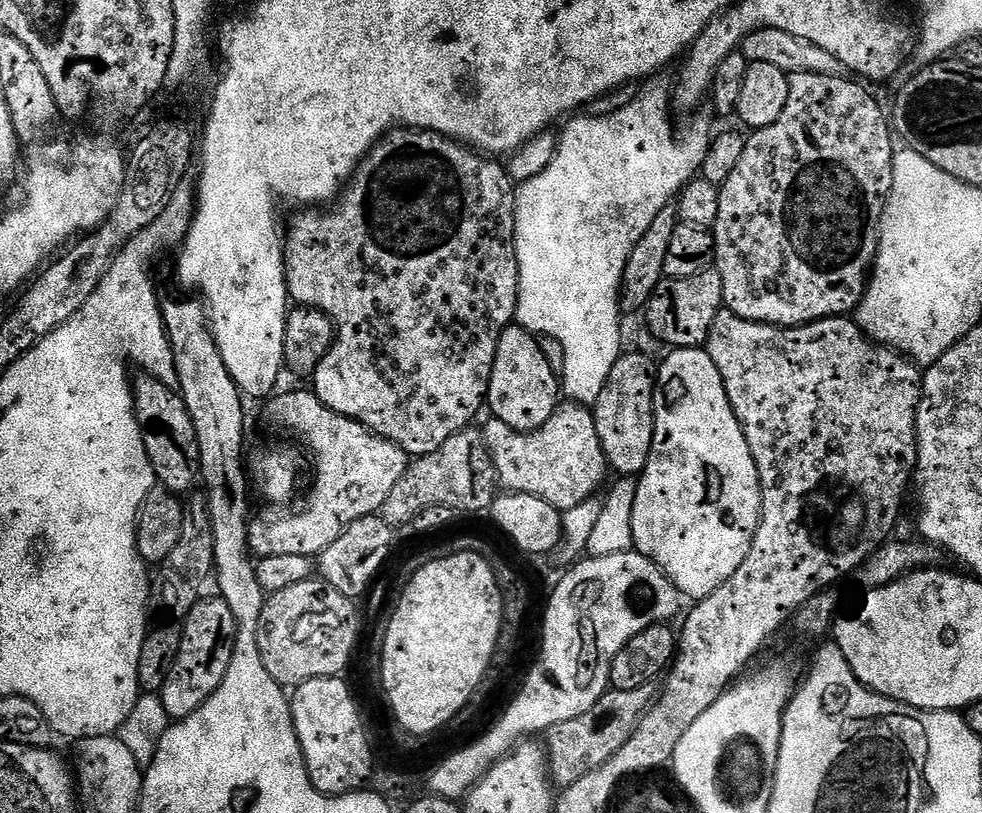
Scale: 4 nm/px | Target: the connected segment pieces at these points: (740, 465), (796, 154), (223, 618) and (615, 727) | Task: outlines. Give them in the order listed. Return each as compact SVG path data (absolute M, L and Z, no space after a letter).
M703 347L678 348L669 351L664 364L659 365L656 378L656 393L654 394L654 438L650 458L646 462L643 472L638 477L636 485L636 497L634 498L634 510L632 511L632 525L634 526L634 548L641 552L648 560L652 560L664 571L668 581L673 584L681 597L692 599L692 602L705 600L722 582L734 578L734 570L746 562L746 554L750 554L750 546L756 537L756 531L760 525L760 475L758 466L754 462L754 454L746 442L744 427L734 414L730 406L730 398L726 394L726 386L722 374L718 374L718 366L709 358Z
M793 72L789 75L790 94L782 118L765 128L755 129L747 137L748 145L742 150L742 159L726 182L720 185L718 218L714 225L716 238L715 271L724 283L724 308L747 320L759 324L774 324L782 328L798 328L801 324L812 324L827 316L844 316L855 313L864 299L870 279L869 269L873 267L876 252L880 248L880 219L888 205L888 195L892 193L894 166L892 165L892 132L888 120L880 109L880 104L860 84L855 84L844 74L814 74L813 72Z
M201 598L192 607L190 614L184 617L184 637L174 662L174 670L170 670L170 678L166 678L164 687L158 693L160 701L166 706L166 714L173 721L185 720L194 714L194 710L198 710L211 698L214 690L218 690L222 678L226 678L236 641L236 626L230 606L219 598Z
M648 688L625 692L609 690L586 714L578 714L578 718L570 718L570 722L562 722L549 728L546 738L550 740L550 768L555 779L560 779L561 785L567 786L575 780L581 780L587 772L596 772L609 760L613 760L640 725L640 717L647 713L650 707L648 694Z

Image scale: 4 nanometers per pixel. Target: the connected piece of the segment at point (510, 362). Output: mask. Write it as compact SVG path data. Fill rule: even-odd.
M509 326L503 334L500 336L500 341L498 342L498 350L496 351L496 357L494 358L494 370L490 374L490 386L488 387L488 398L486 401L487 411L492 411L491 415L495 417L497 420L501 420L502 422L506 422L506 426L510 426L516 432L536 432L540 429L549 418L551 418L554 413L556 413L558 405L562 400L562 384L558 379L558 372L552 369L552 364L548 361L548 356L544 353L544 348L540 344L541 341L537 339L533 333L528 332L525 328L521 328L519 326Z

